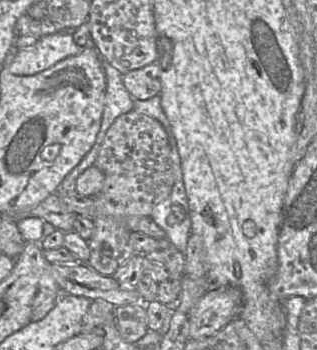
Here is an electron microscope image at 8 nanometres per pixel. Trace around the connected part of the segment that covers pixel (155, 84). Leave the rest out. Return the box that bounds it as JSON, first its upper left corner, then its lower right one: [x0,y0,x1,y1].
[123,62,162,100]

